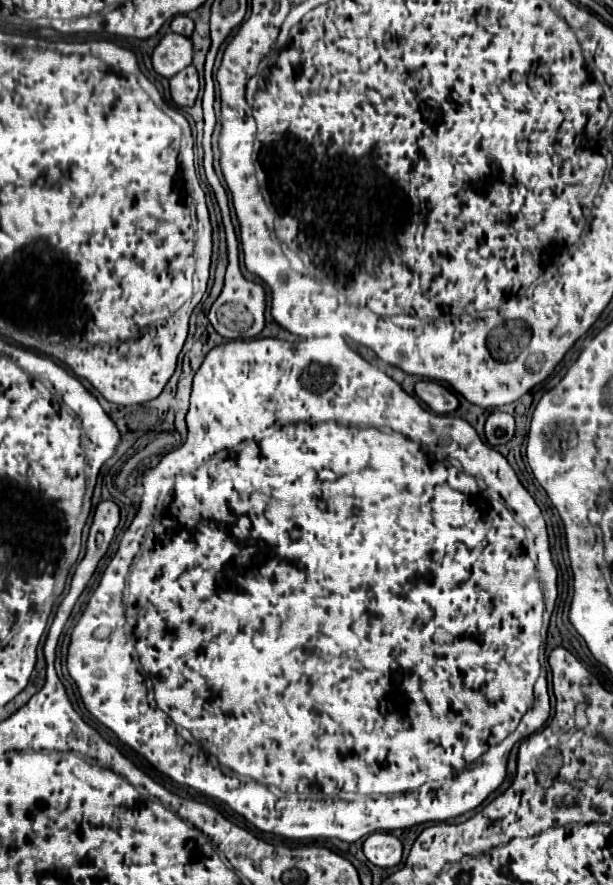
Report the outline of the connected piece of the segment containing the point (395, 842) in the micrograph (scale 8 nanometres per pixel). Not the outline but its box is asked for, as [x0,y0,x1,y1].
[364,832,402,868]

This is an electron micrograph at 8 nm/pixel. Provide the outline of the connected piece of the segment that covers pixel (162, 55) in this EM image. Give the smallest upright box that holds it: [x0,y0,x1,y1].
[152,32,192,78]

